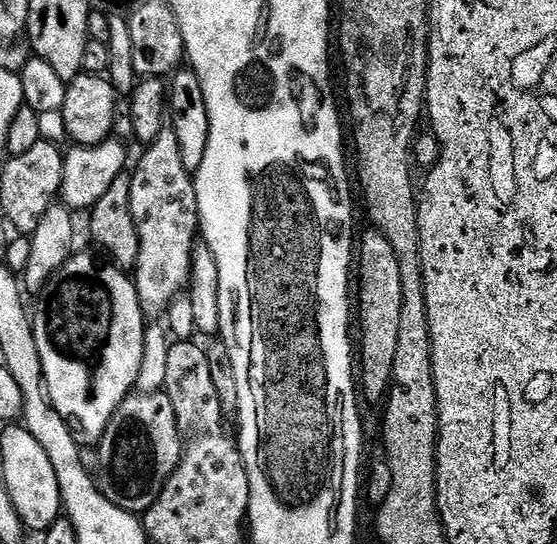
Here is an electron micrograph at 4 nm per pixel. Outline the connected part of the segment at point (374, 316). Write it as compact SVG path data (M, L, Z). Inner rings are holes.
M370 229L357 243L357 363L363 366L361 371L361 395L371 403L382 404L386 400L393 382L393 361L397 357L397 337L401 333L401 309L403 308L403 282L401 269L397 261L397 253L393 253L393 245L378 229Z

